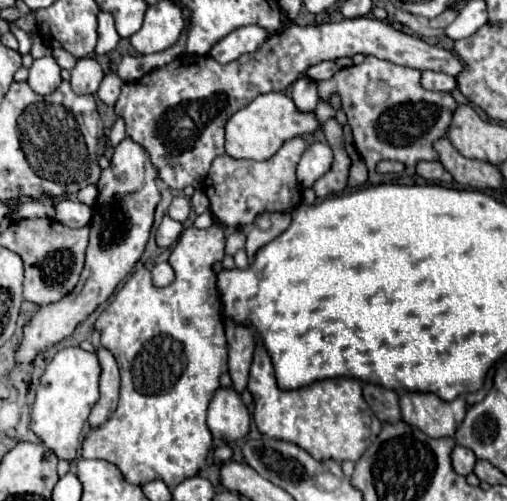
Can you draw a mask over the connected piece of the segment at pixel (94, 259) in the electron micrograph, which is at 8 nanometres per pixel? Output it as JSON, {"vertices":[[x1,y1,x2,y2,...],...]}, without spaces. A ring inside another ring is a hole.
{"vertices":[[126,137,114,149,114,157,98,181,98,199,90,223,90,243,86,249,86,265,80,281,74,291,68,293,62,301,42,305,24,327,24,339,16,351,16,359,20,363,32,363,36,353,46,351,64,337,72,335,74,327,82,323,90,313,94,313,94,309,114,293,118,283,128,277,144,253,158,201,160,191,156,187,156,169,152,167,150,157,142,145]]}

